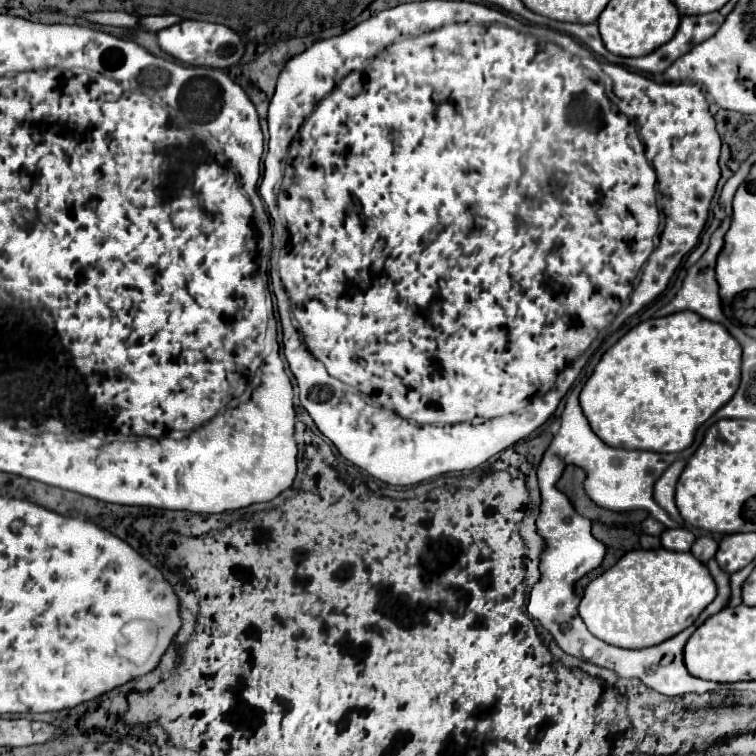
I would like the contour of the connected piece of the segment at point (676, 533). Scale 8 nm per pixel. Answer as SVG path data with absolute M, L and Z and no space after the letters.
M676 528L676 530L664 530L664 534L660 536L662 546L666 550L678 550L678 552L688 552L696 540L696 536L684 528Z

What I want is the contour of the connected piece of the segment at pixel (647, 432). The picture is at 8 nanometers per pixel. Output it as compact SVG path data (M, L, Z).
M676 312L664 318L652 318L628 334L624 334L612 348L604 352L580 392L580 406L592 430L614 448L652 450L652 452L680 452L694 442L696 430L718 408L722 408L740 386L740 342L716 322L700 318L694 312Z

